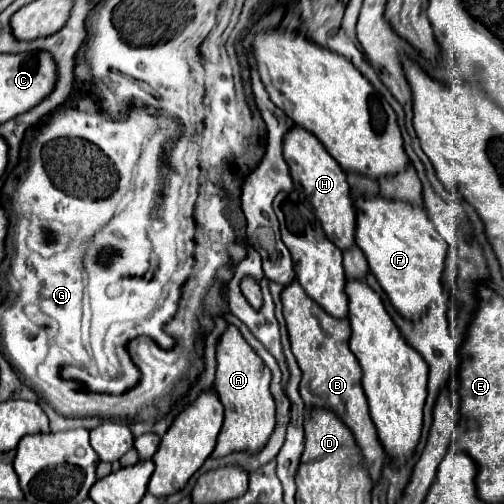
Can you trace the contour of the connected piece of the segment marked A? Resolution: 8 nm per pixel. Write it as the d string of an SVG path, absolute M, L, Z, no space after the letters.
M228 326L228 330L218 340L218 372L214 380L214 392L224 406L224 424L218 434L218 444L210 454L212 458L224 458L230 452L258 454L268 444L268 438L276 424L274 400L268 386L270 370L246 344L240 332L234 326Z

